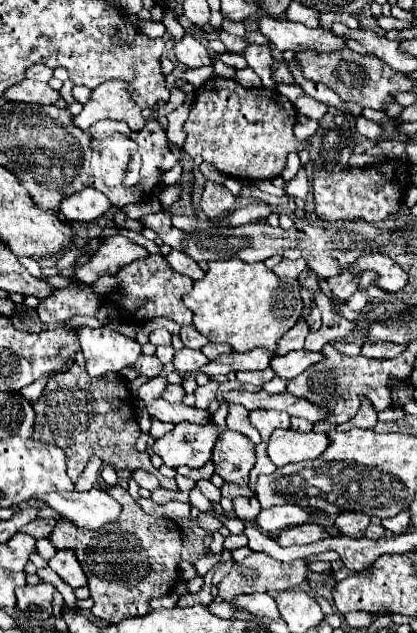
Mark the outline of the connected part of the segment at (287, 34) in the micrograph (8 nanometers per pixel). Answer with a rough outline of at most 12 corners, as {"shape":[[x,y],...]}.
{"shape":[[262,16],[260,32],[282,52],[348,48],[330,30]]}

